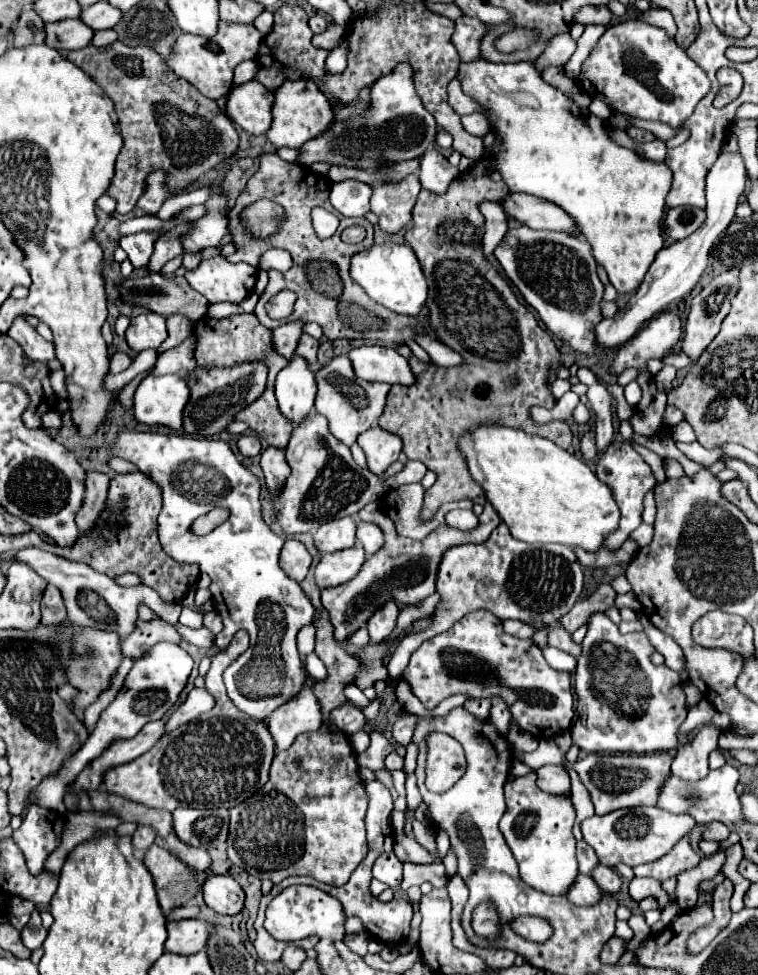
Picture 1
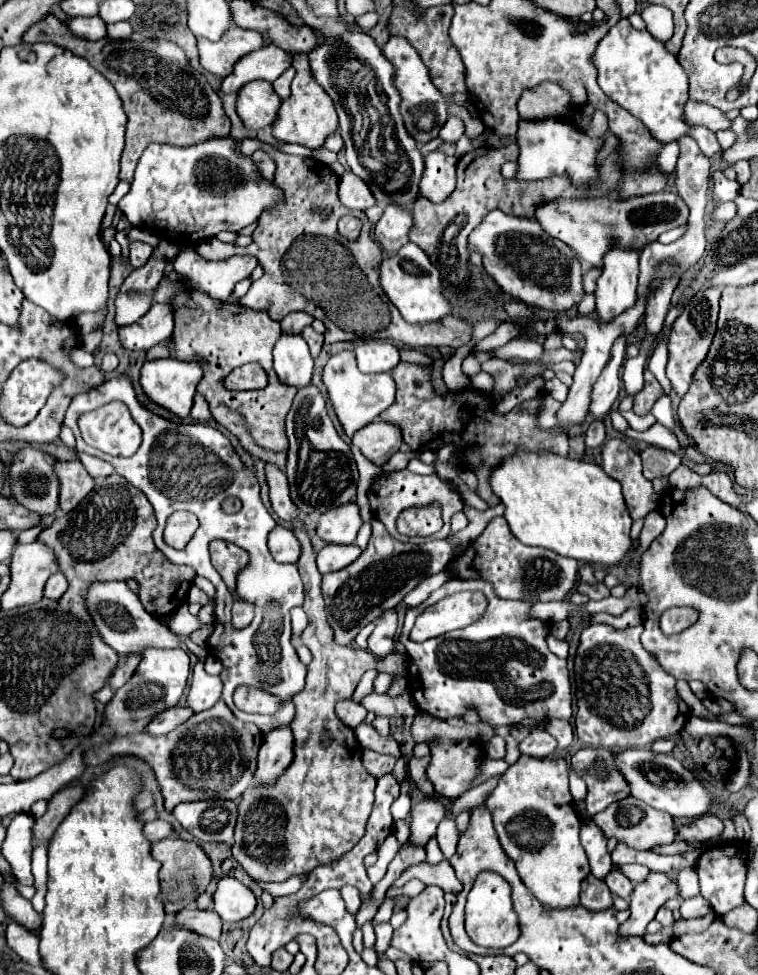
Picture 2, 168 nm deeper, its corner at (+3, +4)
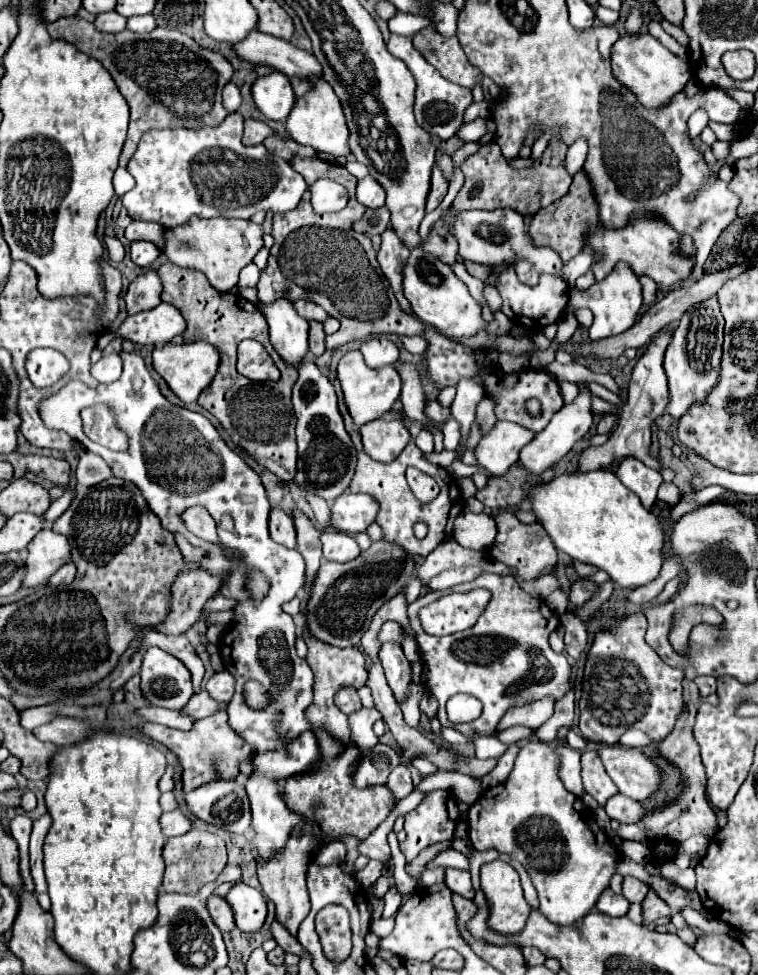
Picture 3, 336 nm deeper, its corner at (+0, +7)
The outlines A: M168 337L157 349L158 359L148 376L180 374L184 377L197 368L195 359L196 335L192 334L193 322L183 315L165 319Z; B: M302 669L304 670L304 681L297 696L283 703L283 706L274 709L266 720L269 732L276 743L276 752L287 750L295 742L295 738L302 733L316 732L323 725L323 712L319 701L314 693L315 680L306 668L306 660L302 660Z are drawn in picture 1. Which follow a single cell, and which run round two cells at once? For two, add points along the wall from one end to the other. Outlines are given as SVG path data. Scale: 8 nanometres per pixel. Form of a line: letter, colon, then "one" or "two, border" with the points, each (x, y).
A: two, border (191, 334), (173, 348), (163, 350), (158, 355)
B: one

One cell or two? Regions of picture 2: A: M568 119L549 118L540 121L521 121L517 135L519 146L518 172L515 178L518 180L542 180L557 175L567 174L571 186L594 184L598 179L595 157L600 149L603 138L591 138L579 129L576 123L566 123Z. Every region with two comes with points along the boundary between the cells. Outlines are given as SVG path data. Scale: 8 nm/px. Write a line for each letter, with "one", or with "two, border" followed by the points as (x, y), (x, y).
A: one

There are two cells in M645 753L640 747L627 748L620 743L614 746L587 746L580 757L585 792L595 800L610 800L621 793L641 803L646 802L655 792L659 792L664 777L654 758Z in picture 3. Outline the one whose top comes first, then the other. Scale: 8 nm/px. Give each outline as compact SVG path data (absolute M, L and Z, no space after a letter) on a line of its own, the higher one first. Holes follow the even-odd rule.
M618 743L614 746L600 745L597 746L599 756L601 757L607 775L613 780L619 793L628 796L639 802L646 802L655 792L659 792L659 788L663 786L663 772L657 765L654 758L645 754L646 752L640 747L622 746Z
M587 746L581 754L580 764L585 792L595 800L610 800L619 793L619 789L605 771L597 746Z

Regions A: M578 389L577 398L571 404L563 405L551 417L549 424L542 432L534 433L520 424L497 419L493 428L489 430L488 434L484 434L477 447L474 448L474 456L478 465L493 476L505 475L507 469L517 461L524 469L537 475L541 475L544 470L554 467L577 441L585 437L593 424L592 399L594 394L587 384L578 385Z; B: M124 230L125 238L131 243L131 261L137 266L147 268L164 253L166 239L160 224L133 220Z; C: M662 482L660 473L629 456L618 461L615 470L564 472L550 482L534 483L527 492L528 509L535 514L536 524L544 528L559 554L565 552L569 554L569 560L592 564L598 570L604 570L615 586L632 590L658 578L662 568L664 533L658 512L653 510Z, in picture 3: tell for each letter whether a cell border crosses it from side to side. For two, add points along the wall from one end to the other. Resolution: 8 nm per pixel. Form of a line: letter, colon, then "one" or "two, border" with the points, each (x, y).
A: two, border (535, 433), (520, 450), (518, 460)
B: two, border (131, 243), (141, 239), (150, 241), (160, 253)
C: two, border (614, 470), (614, 474), (640, 502), (645, 507), (652, 509)

